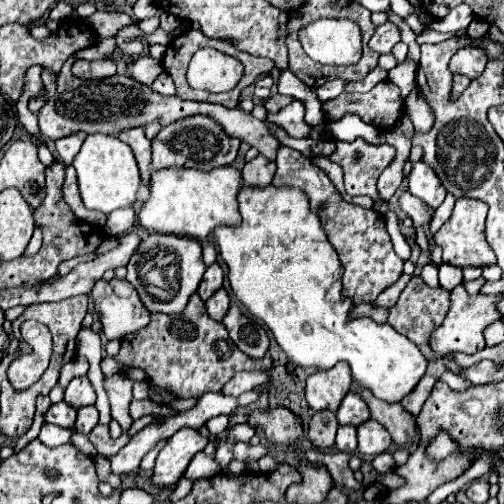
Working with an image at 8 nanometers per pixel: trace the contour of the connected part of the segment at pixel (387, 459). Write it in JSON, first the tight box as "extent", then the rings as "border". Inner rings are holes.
{"extent":[372,452,396,474],"border":[[[384,452],[384,454],[376,456],[376,458],[374,458],[374,462],[372,462],[372,466],[374,466],[374,470],[376,470],[376,472],[380,472],[380,474],[392,472],[392,470],[396,468],[396,464],[394,464],[394,460],[392,460],[392,456],[390,456],[388,452]]]}

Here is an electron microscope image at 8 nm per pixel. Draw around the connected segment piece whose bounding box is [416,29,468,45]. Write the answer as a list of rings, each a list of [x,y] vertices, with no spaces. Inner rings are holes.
[[[463,29],[454,33],[439,33],[433,30],[425,30],[422,34],[417,35],[416,41],[419,45],[428,43],[428,44],[436,44],[442,41],[445,41],[450,38],[454,38],[457,36],[462,36],[468,34],[467,29]]]

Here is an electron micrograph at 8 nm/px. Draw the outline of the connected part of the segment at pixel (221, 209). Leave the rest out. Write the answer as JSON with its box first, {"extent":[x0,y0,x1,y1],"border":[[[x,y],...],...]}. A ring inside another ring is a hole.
{"extent":[138,166,240,240],"border":[[[170,166],[170,168],[162,168],[162,170],[152,170],[150,174],[150,196],[148,200],[142,204],[140,212],[138,212],[138,222],[142,224],[142,228],[146,228],[148,232],[166,232],[166,234],[178,234],[178,236],[190,236],[196,240],[206,240],[206,236],[210,236],[214,232],[216,226],[236,226],[240,224],[240,212],[238,212],[238,200],[236,194],[240,190],[240,172],[232,166],[218,166],[212,168],[208,172],[204,170],[194,170],[194,168],[178,168],[178,166]]]}

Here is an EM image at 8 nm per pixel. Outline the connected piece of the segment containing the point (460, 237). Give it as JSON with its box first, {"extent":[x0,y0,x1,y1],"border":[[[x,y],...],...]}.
{"extent":[434,198,496,266],"border":[[[458,198],[454,212],[450,216],[448,222],[442,224],[442,228],[436,232],[434,242],[444,250],[444,262],[452,264],[452,266],[490,266],[496,264],[494,260],[494,250],[490,248],[490,244],[486,242],[486,234],[484,234],[484,222],[486,222],[486,204],[482,200],[474,200],[474,198]]]}

